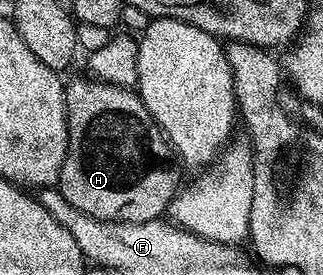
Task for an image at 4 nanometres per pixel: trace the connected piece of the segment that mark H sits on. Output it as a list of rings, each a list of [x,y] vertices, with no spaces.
[[[89,76],[78,78],[74,83],[65,87],[66,91],[66,123],[68,124],[68,152],[64,156],[64,164],[60,168],[60,176],[56,189],[80,212],[97,220],[97,222],[131,222],[140,224],[141,222],[153,222],[161,219],[167,213],[171,200],[177,195],[180,189],[178,183],[178,170],[175,159],[172,157],[170,143],[167,142],[162,129],[154,123],[153,116],[148,112],[148,108],[142,99],[138,97],[133,89],[124,86],[113,86],[107,82],[97,81]]]

